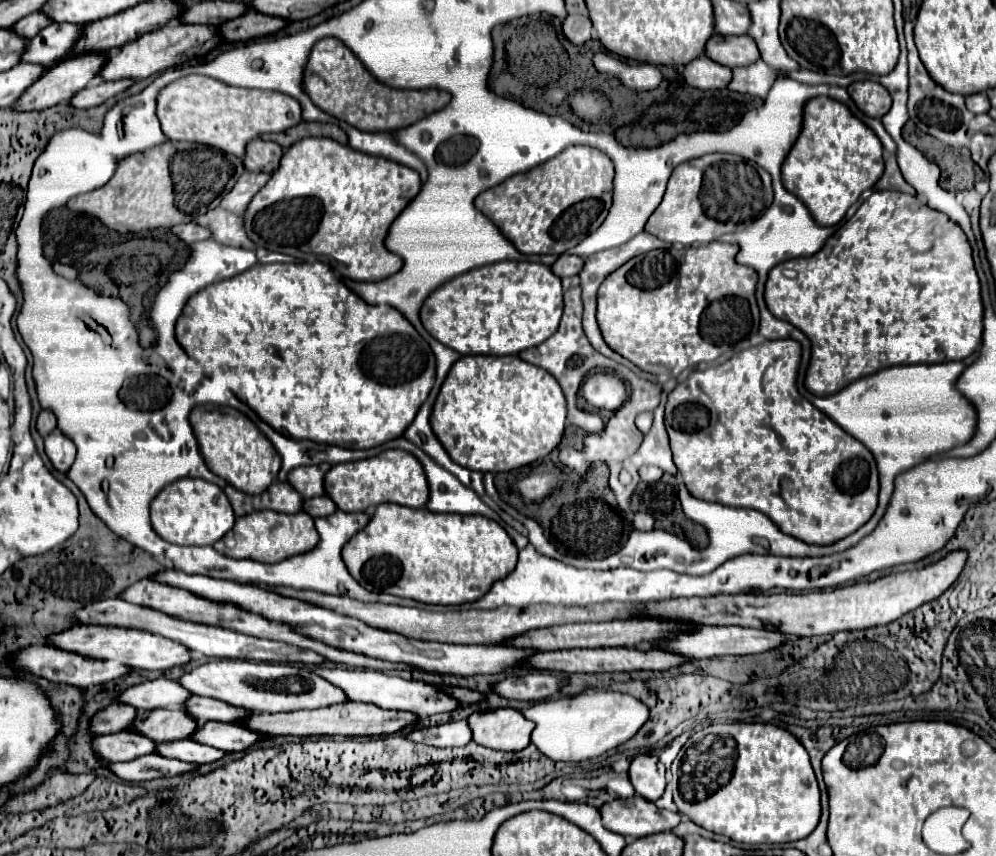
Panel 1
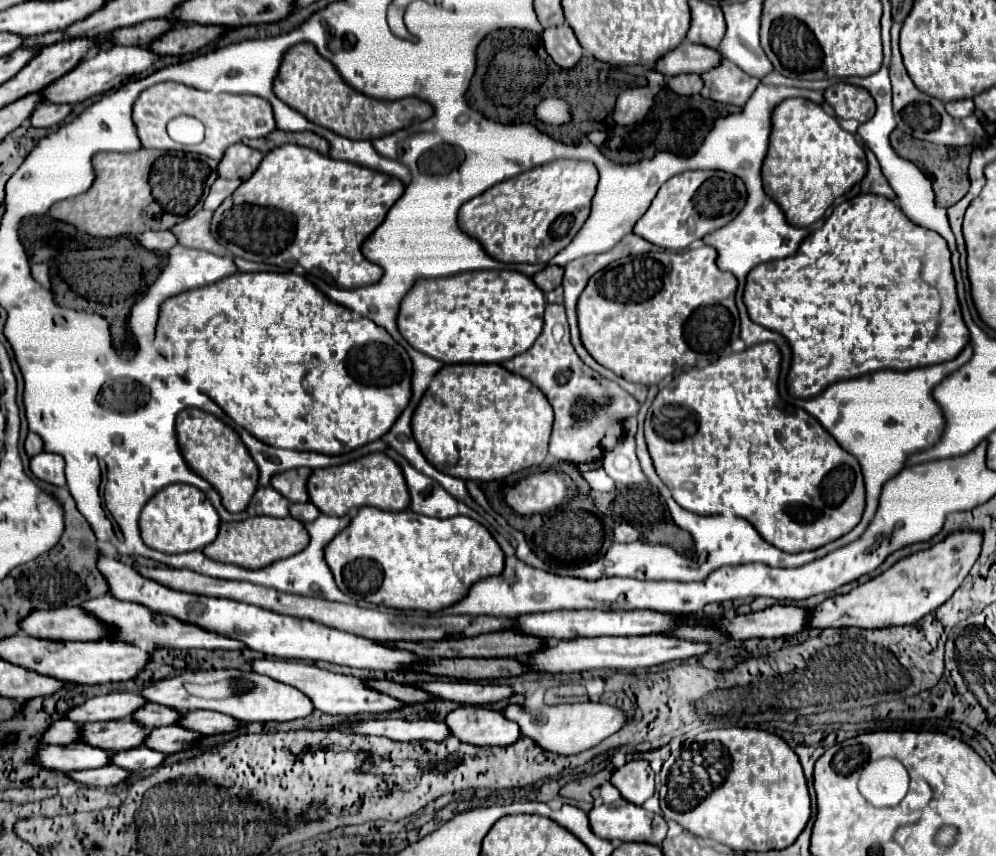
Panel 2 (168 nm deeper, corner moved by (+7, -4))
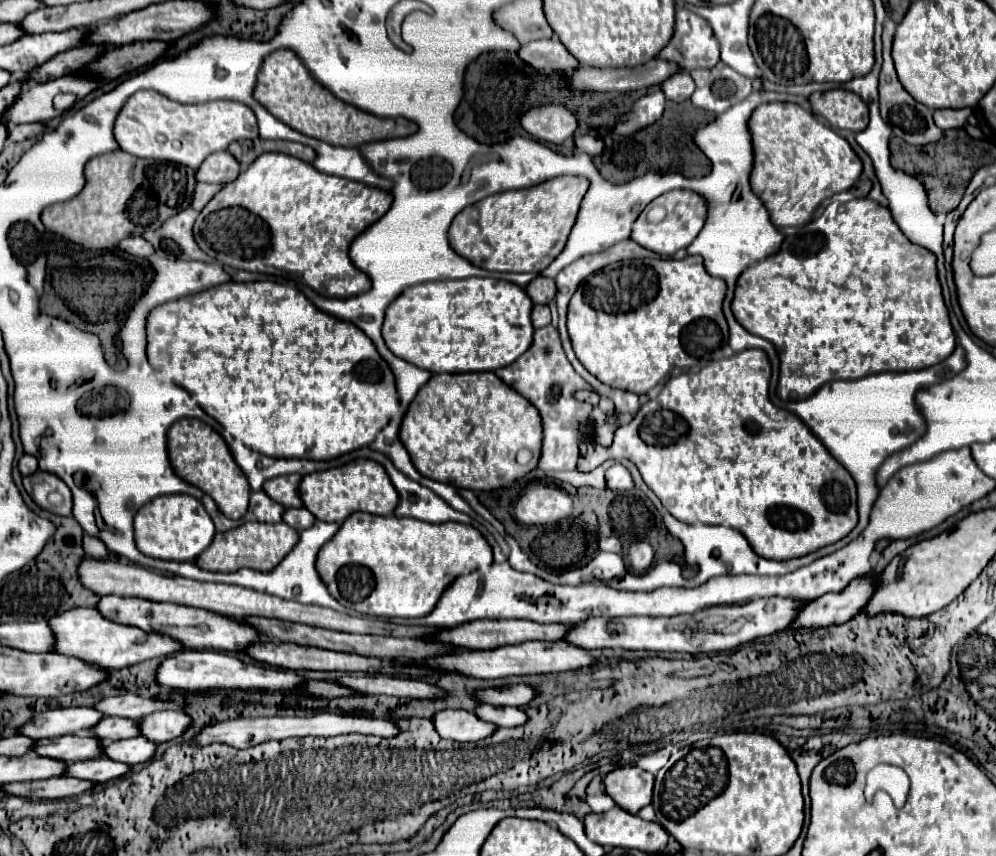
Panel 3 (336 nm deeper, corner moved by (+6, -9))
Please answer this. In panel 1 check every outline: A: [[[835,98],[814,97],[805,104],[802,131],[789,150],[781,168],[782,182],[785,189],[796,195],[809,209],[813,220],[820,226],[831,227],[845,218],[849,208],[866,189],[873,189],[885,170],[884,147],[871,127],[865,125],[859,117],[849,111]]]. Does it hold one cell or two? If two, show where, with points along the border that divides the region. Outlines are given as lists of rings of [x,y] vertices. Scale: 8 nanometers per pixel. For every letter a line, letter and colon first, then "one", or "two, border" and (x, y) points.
A: one

